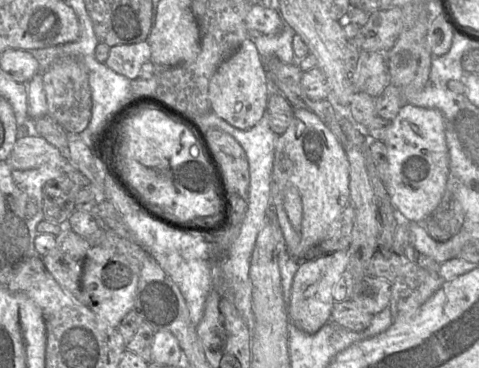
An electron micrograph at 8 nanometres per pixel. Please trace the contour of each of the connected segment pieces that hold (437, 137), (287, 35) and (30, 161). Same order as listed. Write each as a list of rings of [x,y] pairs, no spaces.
[[[405,104],[386,131],[383,142],[387,149],[387,170],[384,171],[384,184],[394,208],[409,222],[424,224],[440,207],[449,177],[449,152],[445,136],[445,123],[442,113]]]
[[[285,26],[277,35],[261,35],[252,39],[264,61],[270,57],[277,57],[284,63],[297,63],[292,48],[294,35],[294,30]]]
[[[38,135],[20,137],[7,159],[13,170],[31,170],[48,163],[53,146]]]

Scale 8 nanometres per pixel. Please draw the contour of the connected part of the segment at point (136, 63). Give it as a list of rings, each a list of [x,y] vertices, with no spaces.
[[[144,41],[111,47],[104,64],[115,73],[135,80],[139,78],[142,65],[149,61],[151,61],[151,50],[149,44]]]

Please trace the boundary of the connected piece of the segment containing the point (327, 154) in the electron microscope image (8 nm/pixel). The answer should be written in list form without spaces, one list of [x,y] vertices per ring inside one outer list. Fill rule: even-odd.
[[[294,109],[293,120],[275,141],[271,204],[273,202],[287,250],[297,262],[304,260],[305,253],[327,237],[337,218],[350,205],[349,172],[346,151],[333,132],[314,113],[305,109]]]

